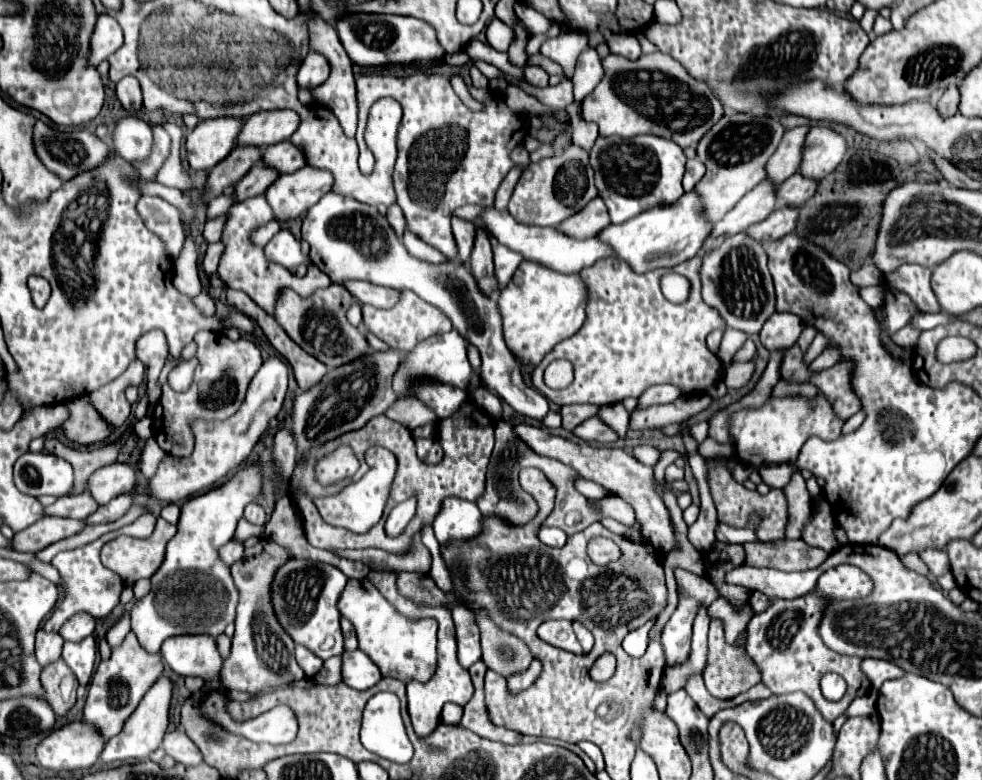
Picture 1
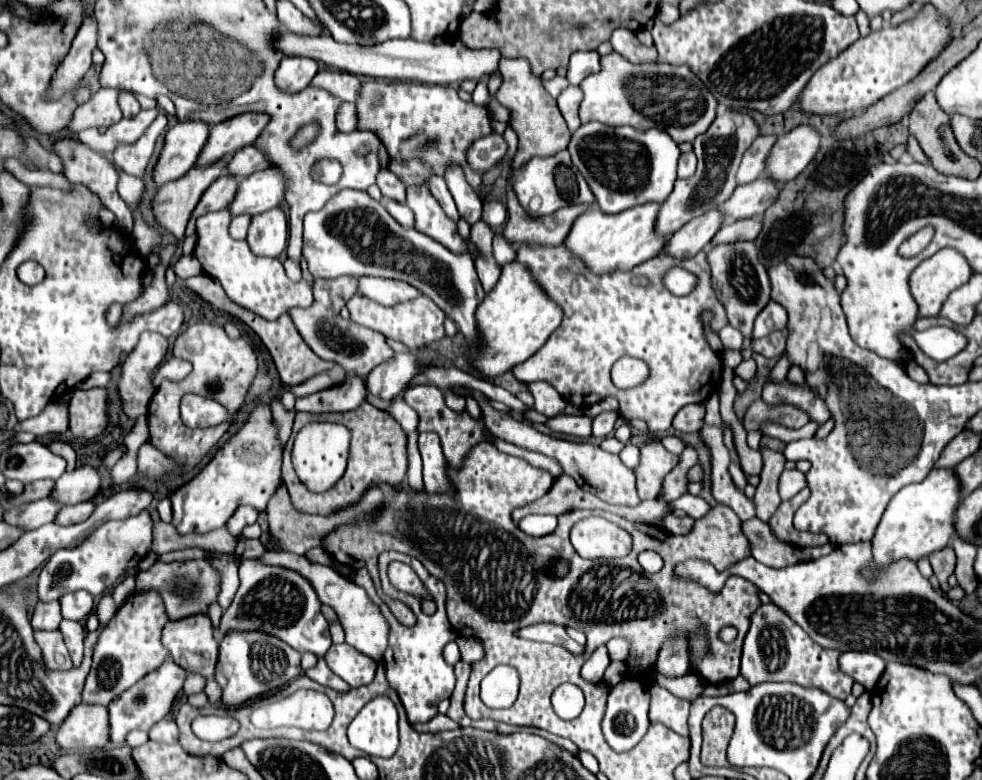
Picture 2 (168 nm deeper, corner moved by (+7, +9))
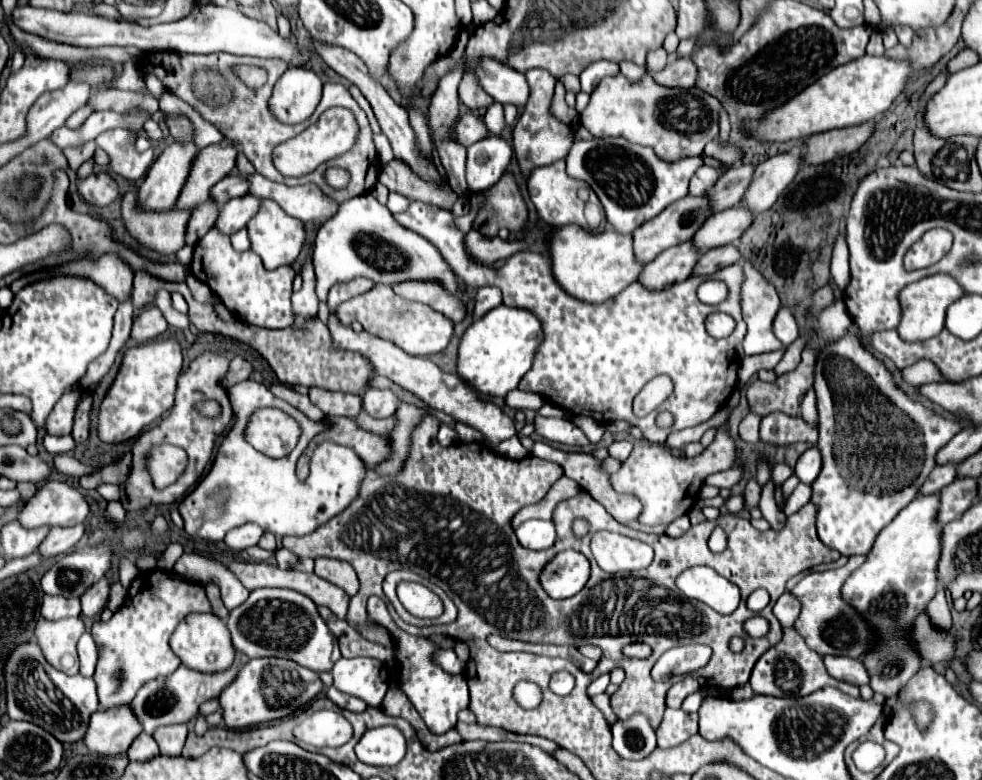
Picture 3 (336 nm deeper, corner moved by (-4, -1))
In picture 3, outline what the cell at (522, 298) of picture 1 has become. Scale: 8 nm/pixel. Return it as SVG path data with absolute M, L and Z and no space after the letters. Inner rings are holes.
M500 305L486 313L464 331L458 345L456 375L476 393L504 397L518 387L518 381L532 367L534 353L542 341L540 321L526 309Z

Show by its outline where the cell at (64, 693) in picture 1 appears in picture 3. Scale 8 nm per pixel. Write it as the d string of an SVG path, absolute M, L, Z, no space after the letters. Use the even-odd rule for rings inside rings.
M40 617L36 623L36 641L54 669L66 675L78 675L77 643L84 631L82 617L64 617L58 621Z

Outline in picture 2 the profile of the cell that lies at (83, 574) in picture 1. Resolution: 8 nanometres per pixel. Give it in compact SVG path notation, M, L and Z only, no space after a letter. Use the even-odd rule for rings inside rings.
M141 511L139 515L123 521L103 523L77 547L55 551L39 575L39 599L43 603L51 603L55 599L61 599L65 593L77 589L85 589L93 597L107 593L111 587L117 585L119 579L125 577L129 569L137 565L137 557L147 555L151 545L151 527L151 515L147 511Z

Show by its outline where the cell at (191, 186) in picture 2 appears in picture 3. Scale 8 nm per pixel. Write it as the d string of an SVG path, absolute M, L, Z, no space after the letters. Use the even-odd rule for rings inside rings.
M134 191L124 193L122 197L122 219L128 233L144 247L160 253L172 255L184 247L186 221L190 211L170 209L164 213L146 213L136 207Z

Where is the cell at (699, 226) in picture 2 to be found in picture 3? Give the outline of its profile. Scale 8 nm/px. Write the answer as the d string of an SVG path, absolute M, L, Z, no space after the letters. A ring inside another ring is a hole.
M680 243L676 247L660 253L658 259L646 263L638 277L638 283L648 291L662 291L672 287L678 281L690 277L694 261L698 261L700 253L692 247L692 243Z

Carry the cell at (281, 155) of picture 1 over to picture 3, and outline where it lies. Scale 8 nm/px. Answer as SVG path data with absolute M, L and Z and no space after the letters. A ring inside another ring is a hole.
M226 175L222 181L218 181L210 193L210 199L216 201L218 205L224 205L228 199L242 197L248 193L248 185L242 177L238 175Z

